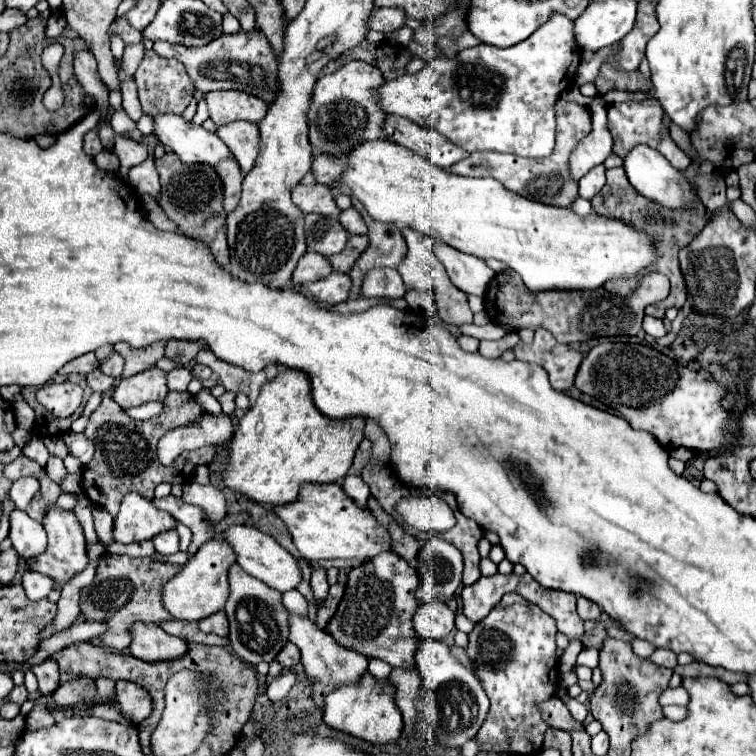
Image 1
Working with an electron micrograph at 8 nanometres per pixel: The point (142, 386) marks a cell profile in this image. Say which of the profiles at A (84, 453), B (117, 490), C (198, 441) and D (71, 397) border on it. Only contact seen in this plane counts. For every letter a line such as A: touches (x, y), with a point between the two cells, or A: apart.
A: apart
B: touches (116, 402)
C: apart
D: apart

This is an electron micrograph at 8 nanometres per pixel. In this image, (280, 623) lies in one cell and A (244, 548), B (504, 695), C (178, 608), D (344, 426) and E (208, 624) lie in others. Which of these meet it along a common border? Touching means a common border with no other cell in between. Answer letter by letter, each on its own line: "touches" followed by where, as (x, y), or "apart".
A: touches (258, 578)
B: apart
C: touches (228, 584)
D: apart
E: touches (227, 621)

